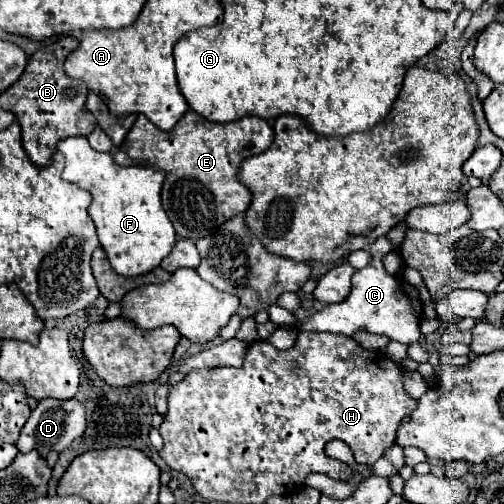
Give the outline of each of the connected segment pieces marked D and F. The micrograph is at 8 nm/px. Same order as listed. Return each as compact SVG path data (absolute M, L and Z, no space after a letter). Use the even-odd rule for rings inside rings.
M42 399L38 401L36 409L30 413L26 425L20 429L20 439L16 441L16 447L20 453L28 453L36 449L40 457L46 457L50 451L62 453L76 437L80 437L86 429L86 409L78 399Z
M86 137L62 139L58 151L66 157L62 179L90 191L92 195L88 213L92 221L96 221L98 239L114 271L124 277L136 277L158 267L176 243L174 227L160 203L164 173L148 165L116 165L110 153L92 149Z

